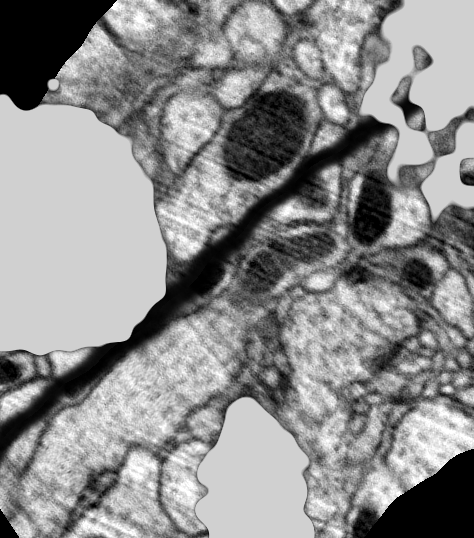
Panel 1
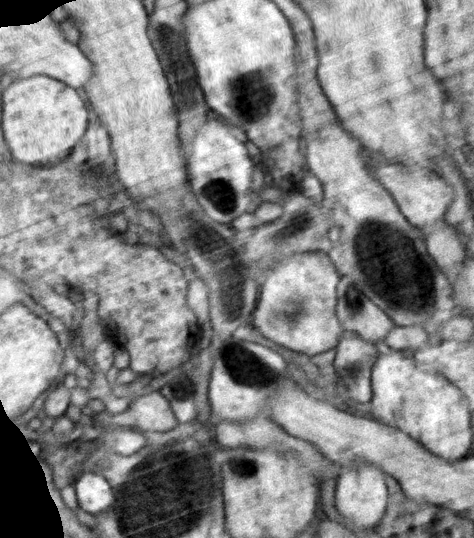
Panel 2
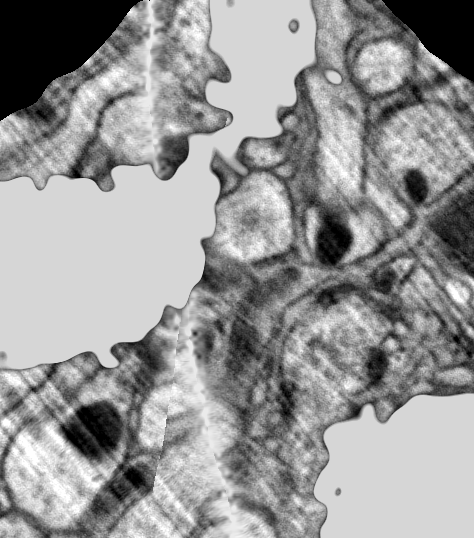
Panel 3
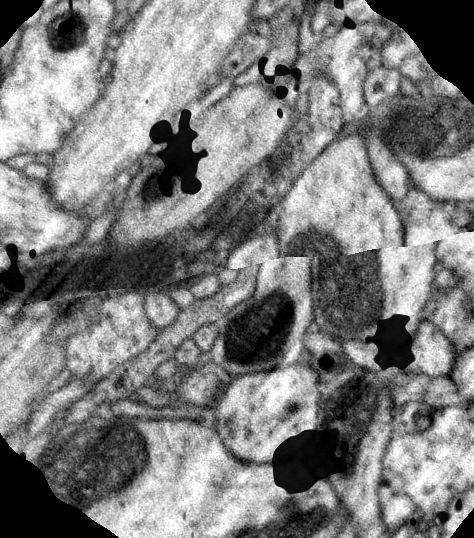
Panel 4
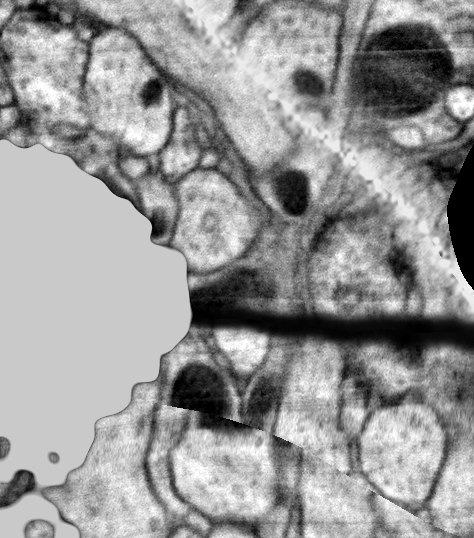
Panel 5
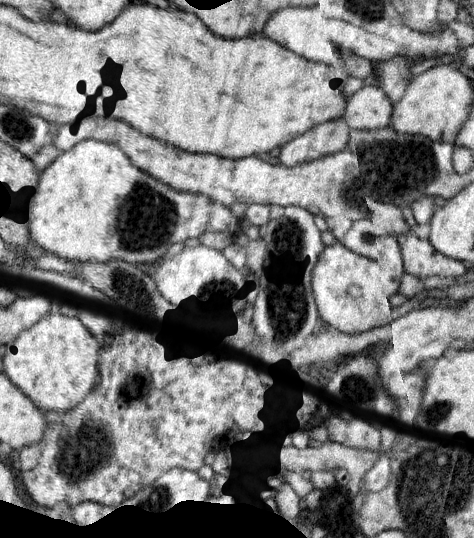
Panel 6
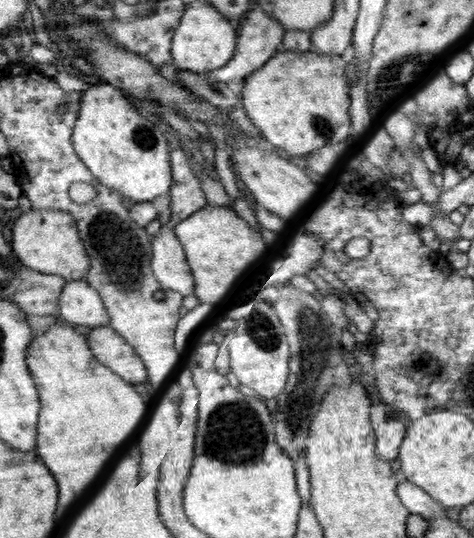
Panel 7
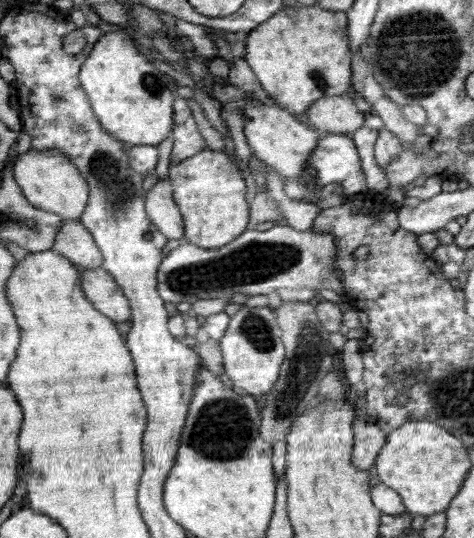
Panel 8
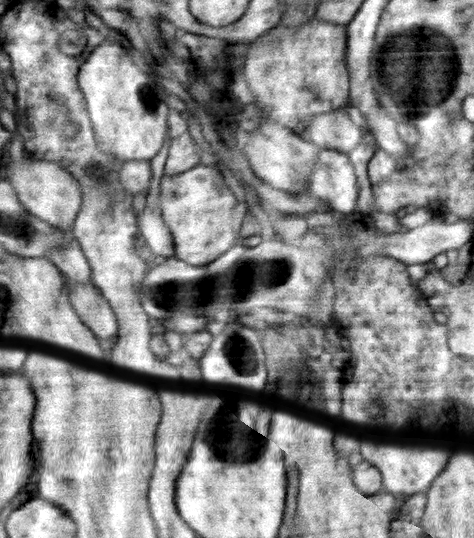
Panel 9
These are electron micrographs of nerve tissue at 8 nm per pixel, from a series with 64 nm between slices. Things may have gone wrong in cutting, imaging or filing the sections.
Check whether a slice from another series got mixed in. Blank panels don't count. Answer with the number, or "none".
4

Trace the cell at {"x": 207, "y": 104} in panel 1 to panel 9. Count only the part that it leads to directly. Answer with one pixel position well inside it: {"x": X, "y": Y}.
{"x": 89, "y": 303}

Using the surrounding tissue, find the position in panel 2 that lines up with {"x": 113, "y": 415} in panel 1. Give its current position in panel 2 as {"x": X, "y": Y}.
{"x": 126, "y": 61}

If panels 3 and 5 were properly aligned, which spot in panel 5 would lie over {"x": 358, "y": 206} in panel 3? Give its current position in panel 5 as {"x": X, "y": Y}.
{"x": 289, "y": 143}

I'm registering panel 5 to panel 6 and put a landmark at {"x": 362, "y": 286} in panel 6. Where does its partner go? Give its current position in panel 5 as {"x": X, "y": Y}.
{"x": 202, "y": 217}

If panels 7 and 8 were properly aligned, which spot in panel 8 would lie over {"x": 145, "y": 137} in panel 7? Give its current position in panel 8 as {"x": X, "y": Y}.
{"x": 153, "y": 81}

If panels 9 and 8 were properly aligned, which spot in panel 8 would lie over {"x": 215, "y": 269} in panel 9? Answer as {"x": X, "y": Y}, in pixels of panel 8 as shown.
{"x": 227, "y": 252}

